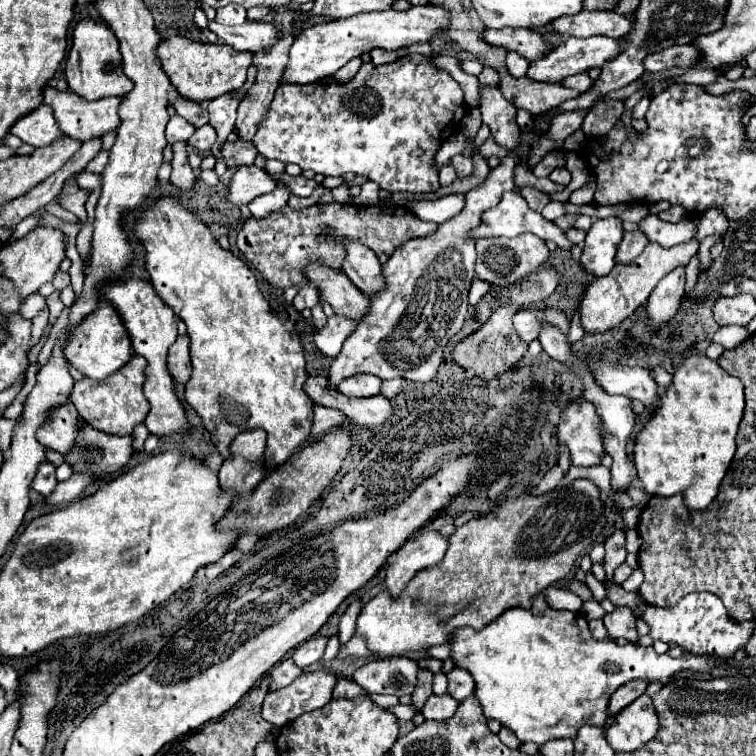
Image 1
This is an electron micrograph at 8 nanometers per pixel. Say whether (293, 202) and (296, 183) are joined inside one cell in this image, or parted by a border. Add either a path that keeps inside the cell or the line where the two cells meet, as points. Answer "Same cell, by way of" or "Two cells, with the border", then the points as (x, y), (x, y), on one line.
Two cells, with the border (290, 192), (301, 198), (308, 198), (311, 197), (313, 193), (315, 193), (315, 190), (319, 187), (320, 184)

